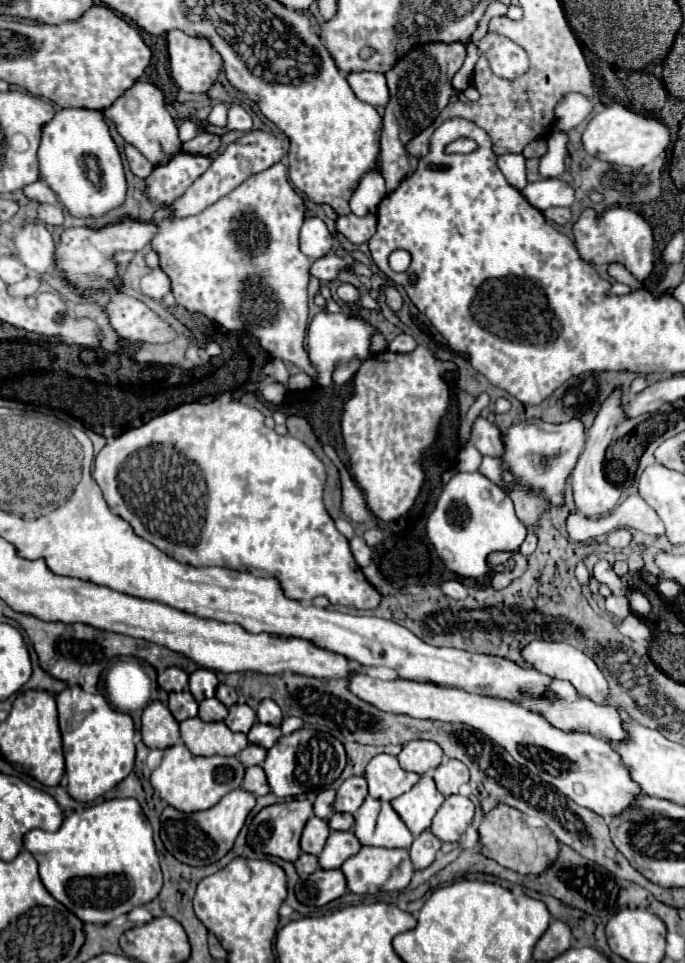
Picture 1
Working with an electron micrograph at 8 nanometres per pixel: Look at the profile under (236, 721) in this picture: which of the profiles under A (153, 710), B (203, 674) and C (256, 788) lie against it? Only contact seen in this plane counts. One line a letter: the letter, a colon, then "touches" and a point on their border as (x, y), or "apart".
A: apart
B: apart
C: apart

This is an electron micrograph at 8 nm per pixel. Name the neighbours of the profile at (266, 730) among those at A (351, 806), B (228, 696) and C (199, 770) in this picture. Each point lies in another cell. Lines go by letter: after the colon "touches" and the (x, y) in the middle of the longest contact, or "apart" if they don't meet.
A: apart
B: apart
C: apart

